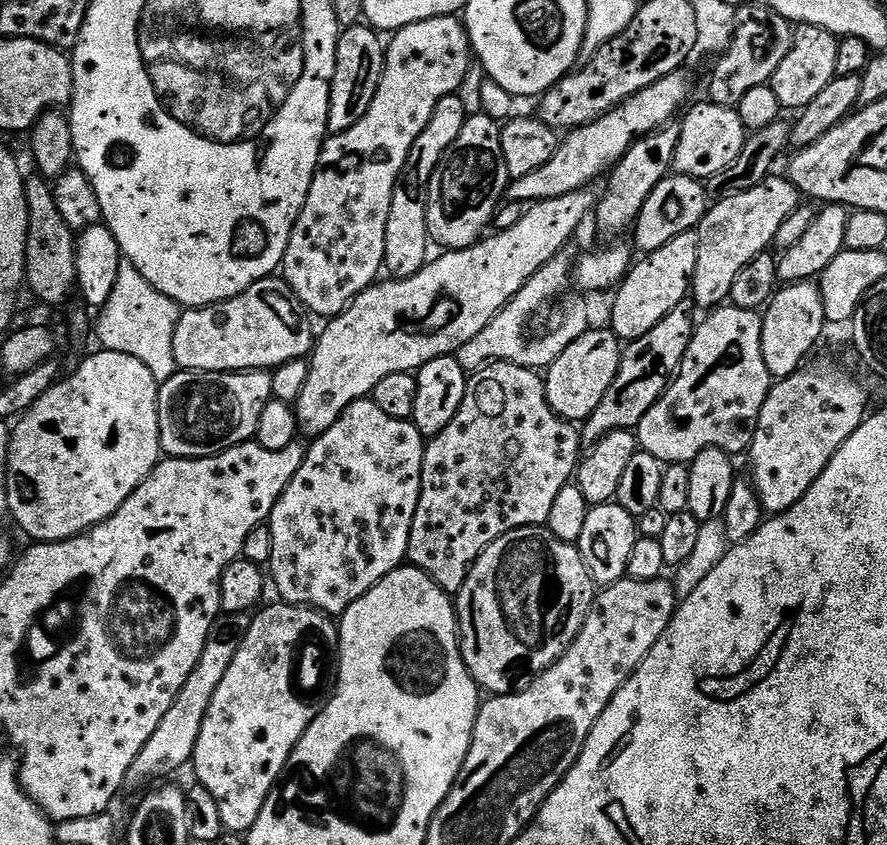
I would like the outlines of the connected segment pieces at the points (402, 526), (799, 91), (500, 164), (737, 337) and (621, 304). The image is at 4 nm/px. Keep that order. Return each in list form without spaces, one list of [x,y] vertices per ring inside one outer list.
[[[370,398],[356,400],[341,414],[338,422],[330,426],[322,435],[315,437],[307,445],[302,466],[294,474],[294,478],[284,488],[284,493],[276,499],[276,505],[272,515],[266,523],[270,534],[274,538],[274,554],[267,562],[270,569],[270,580],[276,583],[276,592],[281,601],[286,604],[301,604],[304,608],[316,608],[319,612],[326,612],[333,618],[344,615],[344,611],[350,607],[362,594],[369,592],[375,584],[386,574],[390,574],[395,568],[405,563],[408,555],[408,543],[410,542],[410,526],[414,522],[414,510],[418,506],[420,497],[420,483],[422,482],[422,462],[424,461],[424,446],[426,439],[418,431],[411,420],[399,420],[390,418]]]
[[[801,24],[793,31],[790,50],[786,50],[786,58],[778,62],[778,70],[774,70],[770,81],[774,98],[778,98],[781,109],[805,108],[810,102],[814,102],[814,98],[818,98],[818,94],[822,94],[822,90],[826,90],[826,86],[830,86],[830,82],[837,77],[839,45],[837,37],[818,26]]]
[[[483,114],[469,115],[468,121],[462,126],[462,134],[458,134],[458,138],[454,138],[452,145],[442,154],[428,183],[426,222],[428,223],[428,238],[433,245],[441,244],[441,249],[444,250],[471,248],[489,231],[496,209],[501,207],[510,183],[506,162],[502,158],[500,129],[501,125],[494,118]]]
[[[717,306],[707,313],[708,316],[704,321],[695,325],[692,333],[692,341],[686,350],[686,354],[682,358],[682,362],[678,366],[676,375],[668,382],[668,388],[658,398],[658,402],[654,402],[654,406],[650,406],[650,410],[646,410],[646,418],[642,418],[642,422],[634,429],[638,444],[641,449],[650,454],[654,454],[654,458],[658,458],[661,464],[667,466],[670,464],[687,464],[691,465],[694,458],[698,458],[698,454],[707,448],[720,448],[723,452],[729,454],[747,453],[752,446],[752,435],[756,429],[756,419],[760,417],[762,406],[768,397],[768,391],[772,389],[774,377],[770,374],[770,370],[766,370],[766,358],[762,358],[762,316],[759,311],[751,312],[750,310],[742,310],[731,306]]]
[[[690,231],[678,234],[678,238],[670,238],[666,246],[647,253],[640,259],[637,259],[628,269],[627,276],[615,289],[616,297],[612,300],[610,327],[614,335],[624,342],[642,338],[642,334],[654,330],[654,326],[658,326],[658,322],[662,322],[662,318],[666,318],[670,310],[685,303],[692,287],[694,262],[698,262],[696,233]]]

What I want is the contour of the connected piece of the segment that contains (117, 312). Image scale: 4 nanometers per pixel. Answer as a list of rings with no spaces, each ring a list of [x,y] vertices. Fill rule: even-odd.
[[[124,262],[118,270],[114,290],[110,290],[107,302],[99,309],[97,316],[100,317],[97,318],[96,324],[94,323],[94,340],[100,343],[97,345],[105,352],[130,354],[130,358],[138,358],[138,362],[142,362],[142,366],[146,366],[146,370],[154,374],[156,381],[163,382],[169,380],[178,370],[174,358],[174,330],[178,330],[181,311],[174,298],[166,298],[162,290],[154,290],[154,286],[150,286],[150,282],[146,282],[146,278],[142,278],[142,274],[138,274],[138,270],[134,270],[132,264]]]

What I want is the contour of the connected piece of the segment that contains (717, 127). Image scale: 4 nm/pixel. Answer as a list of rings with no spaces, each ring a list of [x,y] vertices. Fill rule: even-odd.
[[[703,103],[683,113],[684,124],[679,125],[680,137],[672,166],[681,176],[693,176],[698,181],[707,182],[711,176],[718,174],[718,170],[726,170],[726,166],[730,166],[730,162],[742,154],[742,146],[748,141],[750,132],[744,127],[736,108]]]

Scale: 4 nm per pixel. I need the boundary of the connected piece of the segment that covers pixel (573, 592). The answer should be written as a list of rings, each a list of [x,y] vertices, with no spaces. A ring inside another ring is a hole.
[[[544,526],[519,528],[518,530],[510,530],[510,534],[502,534],[502,538],[498,538],[493,542],[474,561],[471,570],[468,572],[466,582],[454,596],[458,635],[460,637],[460,653],[464,656],[464,664],[468,668],[468,673],[476,679],[477,685],[485,693],[492,696],[508,696],[514,691],[527,688],[531,681],[535,680],[541,672],[545,672],[572,645],[574,638],[580,632],[580,627],[584,624],[584,619],[587,618],[588,612],[592,608],[593,599],[594,581],[592,575],[588,572],[588,567],[584,565],[584,560],[580,556],[580,549],[576,544],[562,542],[553,532],[549,532],[547,527]]]

